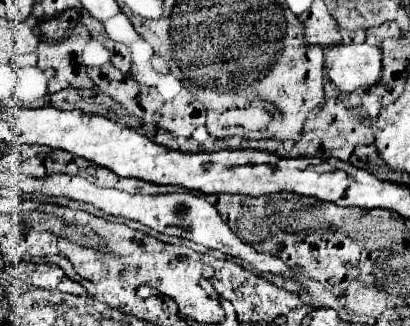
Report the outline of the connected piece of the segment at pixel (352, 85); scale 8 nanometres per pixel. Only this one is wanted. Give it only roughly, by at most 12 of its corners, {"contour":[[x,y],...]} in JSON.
{"contour":[[336,44],[324,58],[344,94],[380,80],[382,52]]}

